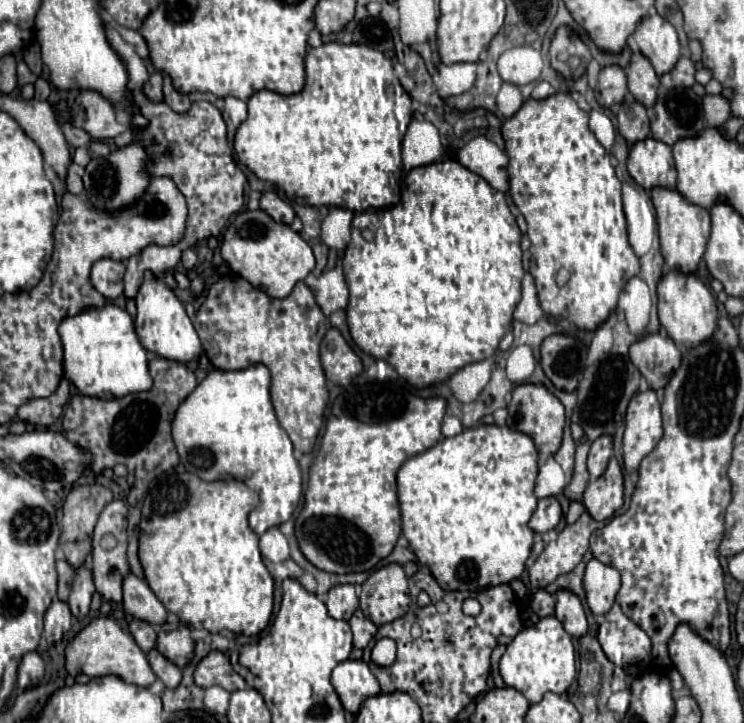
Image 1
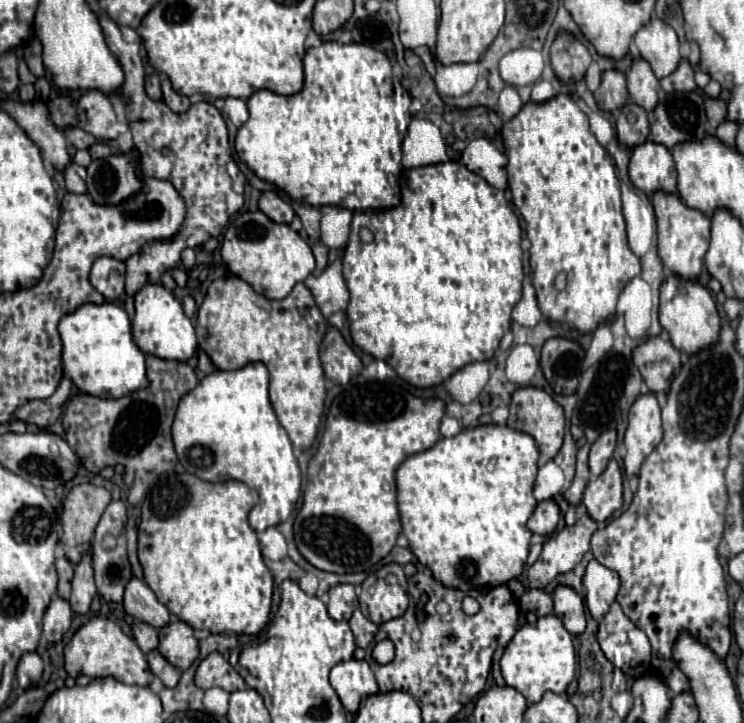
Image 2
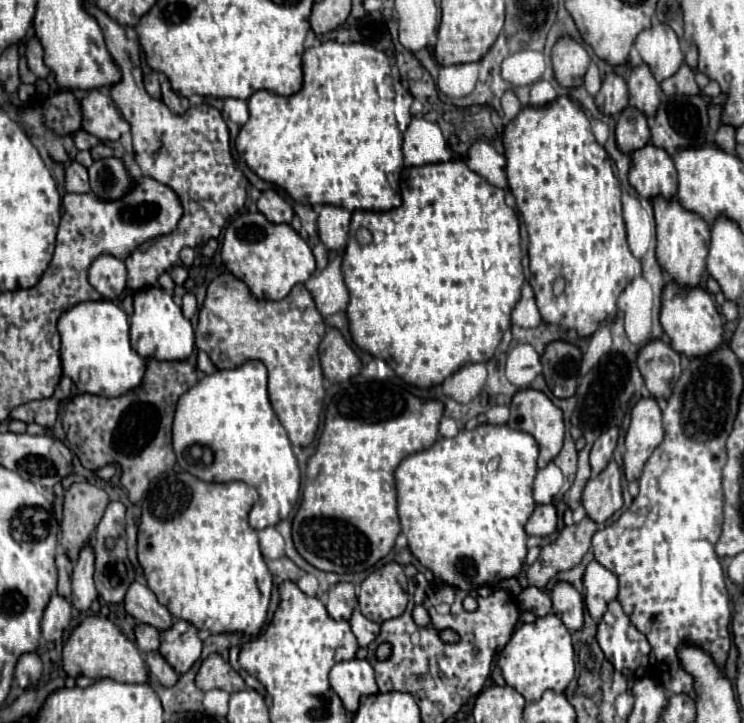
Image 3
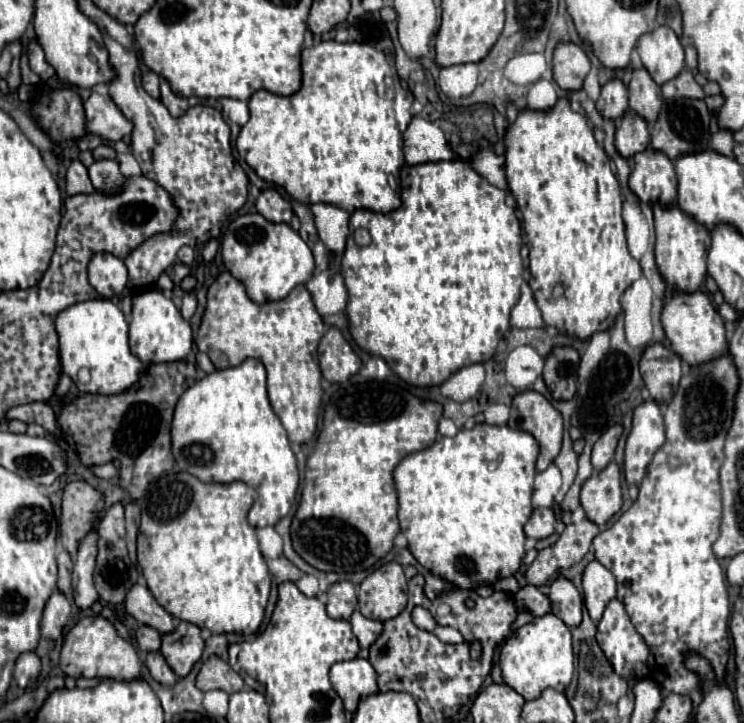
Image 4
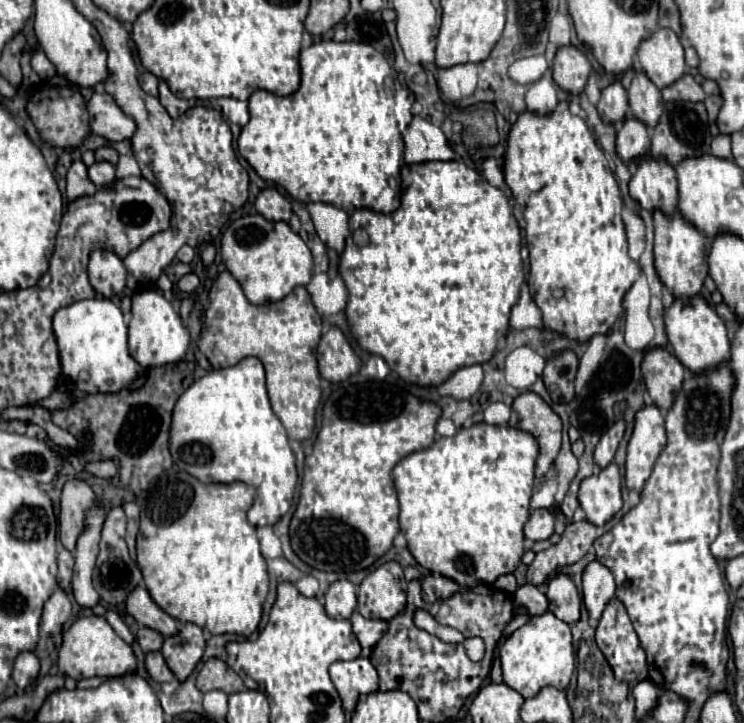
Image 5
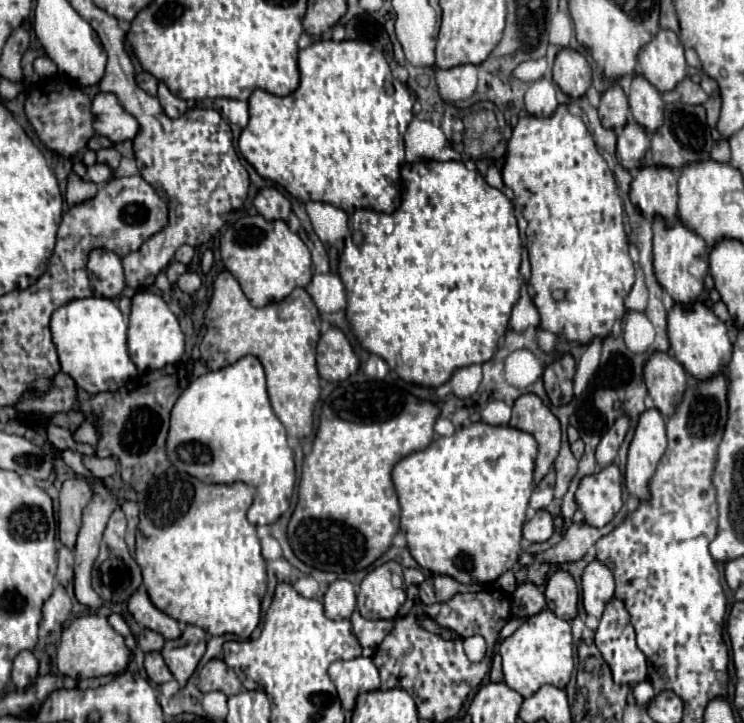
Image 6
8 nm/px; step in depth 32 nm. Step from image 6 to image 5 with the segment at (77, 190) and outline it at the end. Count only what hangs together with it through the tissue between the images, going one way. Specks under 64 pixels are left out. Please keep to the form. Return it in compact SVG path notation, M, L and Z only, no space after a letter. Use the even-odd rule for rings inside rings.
M81 160L73 161L68 170L68 188L66 188L68 200L74 202L76 198L92 196L94 192L96 192L96 186L88 180L87 167Z

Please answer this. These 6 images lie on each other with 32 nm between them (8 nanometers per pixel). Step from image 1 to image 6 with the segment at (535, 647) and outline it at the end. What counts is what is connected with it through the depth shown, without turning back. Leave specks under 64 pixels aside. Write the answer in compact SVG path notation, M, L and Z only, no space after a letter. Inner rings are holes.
M544 608L540 614L526 618L512 636L502 640L500 656L504 682L524 698L532 696L544 684L564 688L570 682L574 670L574 645L570 622L558 618L556 614L552 614L552 610Z

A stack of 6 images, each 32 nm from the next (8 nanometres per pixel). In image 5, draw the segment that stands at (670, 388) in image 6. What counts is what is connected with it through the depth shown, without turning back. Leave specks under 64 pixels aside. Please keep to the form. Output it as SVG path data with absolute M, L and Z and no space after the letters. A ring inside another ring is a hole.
M652 348L642 362L642 378L654 404L668 412L684 382L684 368L668 350Z

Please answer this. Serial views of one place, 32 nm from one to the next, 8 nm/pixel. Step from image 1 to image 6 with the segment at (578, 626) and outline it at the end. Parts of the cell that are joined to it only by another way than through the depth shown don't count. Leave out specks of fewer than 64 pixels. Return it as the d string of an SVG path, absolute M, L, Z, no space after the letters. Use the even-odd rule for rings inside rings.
M556 570L546 582L546 604L560 618L574 618L578 604L578 588L574 578L566 570Z

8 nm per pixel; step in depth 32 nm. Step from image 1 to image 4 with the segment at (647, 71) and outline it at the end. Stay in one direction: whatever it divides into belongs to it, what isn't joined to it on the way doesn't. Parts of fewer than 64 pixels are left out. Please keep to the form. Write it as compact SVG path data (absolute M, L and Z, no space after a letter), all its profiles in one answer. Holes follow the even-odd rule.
M644 68L634 70L628 92L630 92L630 108L636 114L640 114L648 124L656 122L656 114L660 114L662 106L660 86L650 78L650 74Z

